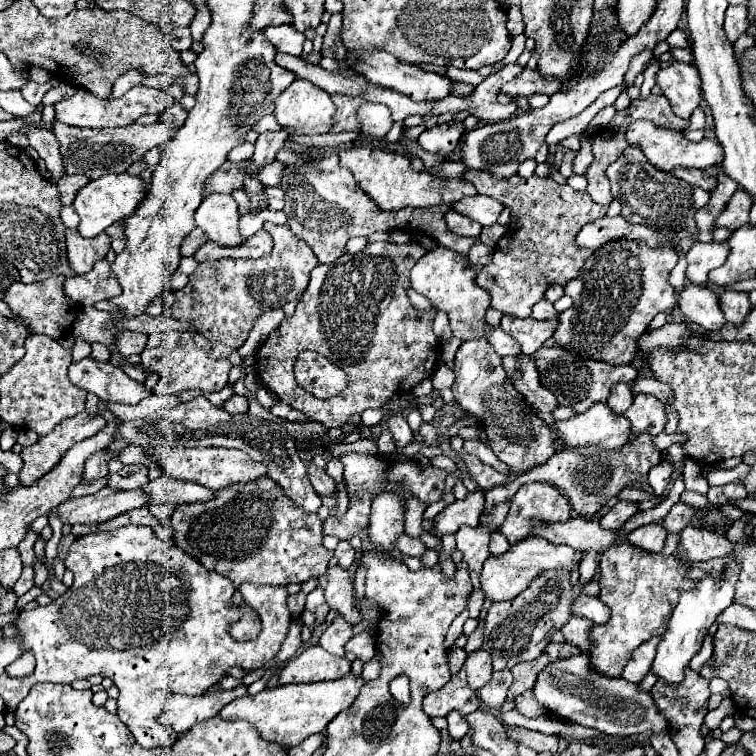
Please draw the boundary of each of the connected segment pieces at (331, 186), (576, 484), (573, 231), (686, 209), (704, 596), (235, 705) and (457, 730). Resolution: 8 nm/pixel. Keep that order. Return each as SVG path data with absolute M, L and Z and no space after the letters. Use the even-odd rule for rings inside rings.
M331 153L329 157L309 161L301 169L287 167L283 173L281 189L285 191L285 215L289 219L289 229L303 239L313 253L317 255L319 263L331 263L339 259L347 249L347 241L357 235L369 237L375 231L407 231L407 233L423 233L429 235L437 245L447 247L457 253L467 253L473 243L479 239L461 239L447 229L445 213L451 205L435 205L429 209L413 209L403 207L399 211L381 211L373 199L357 185L351 171L339 167L339 155Z
M647 433L635 435L625 447L621 449L605 449L599 445L585 445L585 447L563 447L559 449L553 459L545 461L541 467L535 467L533 471L525 471L521 477L515 477L513 481L493 487L491 491L487 491L485 495L485 511L489 513L497 503L503 501L511 501L511 497L517 493L519 485L525 483L551 483L557 485L565 497L569 499L573 511L577 511L579 515L593 515L597 513L611 497L615 497L623 487L629 485L637 485L639 489L645 491L647 487L647 473L651 467L661 463L661 451L655 447L653 437ZM543 479L551 479L551 481L543 481Z
M467 169L463 173L463 177L467 181L471 181L477 189L477 193L481 195L489 195L493 199L497 199L499 203L503 203L505 207L511 209L511 217L517 219L517 225L507 229L507 233L497 241L497 247L493 251L493 259L489 265L485 265L481 269L481 273L477 275L477 285L487 289L491 293L491 307L505 313L505 315L513 315L513 317L529 317L531 315L531 307L541 301L545 297L545 291L553 285L567 285L569 281L573 281L579 275L579 267L585 265L585 261L589 259L589 255L593 255L593 249L583 249L575 245L575 237L581 231L583 225L603 217L607 213L607 207L597 205L587 191L573 191L569 185L559 185L555 183L551 177L543 179L537 175L531 175L527 179L515 175L515 177L505 177L505 179L497 179L493 177L489 171L477 171L477 169Z
M629 147L621 159L609 165L607 175L611 179L611 193L621 203L621 215L629 223L661 227L661 231L677 231L677 243L673 247L681 253L689 251L689 247L695 243L693 237L697 233L693 223L693 211L709 203L707 191L701 191L699 187L693 187L671 173L657 171L651 163L647 163L639 147Z
M731 561L721 571L721 575L705 573L703 579L691 591L679 593L679 603L677 603L677 607L667 623L667 631L665 631L663 639L657 645L657 657L653 661L653 671L661 679L671 681L671 683L679 683L683 679L683 671L689 665L689 661L693 659L693 655L699 653L701 643L703 643L709 627L715 623L717 615L733 603L737 575L739 575L739 565L737 565L737 561Z
M351 673L337 681L321 681L311 685L279 685L275 689L263 689L257 695L235 699L225 705L219 715L225 721L249 721L259 731L261 739L281 743L283 747L295 747L309 735L321 733L335 715L339 715L353 703L363 685L365 681L361 677L353 677Z
M453 713L453 715L447 715L447 721L449 721L449 727L447 727L449 735L451 735L453 739L463 739L465 733L467 733L467 729L469 729L465 717Z

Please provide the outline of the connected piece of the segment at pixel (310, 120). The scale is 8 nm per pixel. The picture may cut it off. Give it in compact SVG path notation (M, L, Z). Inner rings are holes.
M295 79L279 95L273 115L283 131L291 135L315 135L329 133L333 111L335 107L329 93L309 81Z

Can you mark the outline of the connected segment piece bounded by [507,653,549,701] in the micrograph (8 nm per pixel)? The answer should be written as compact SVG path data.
M543 653L533 663L519 663L517 667L513 667L511 673L513 673L515 681L509 687L509 691L507 691L507 701L515 701L517 695L521 695L525 691L531 691L533 685L535 685L535 681L537 681L537 675L547 667L547 663L549 663L549 659Z

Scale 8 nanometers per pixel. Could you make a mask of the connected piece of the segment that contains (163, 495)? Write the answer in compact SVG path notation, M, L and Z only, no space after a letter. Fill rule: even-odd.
M161 477L157 481L149 481L143 491L149 491L149 505L159 505L159 503L203 503L215 497L215 493L199 483L189 483L189 481L179 481L173 477Z

